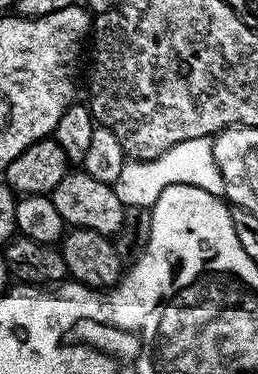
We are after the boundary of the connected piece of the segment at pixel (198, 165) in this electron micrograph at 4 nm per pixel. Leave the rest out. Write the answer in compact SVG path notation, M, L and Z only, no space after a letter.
M210 137L179 142L179 146L171 146L171 150L154 160L129 160L123 170L119 170L119 178L112 185L119 202L126 208L152 209L162 190L172 184L199 186L199 190L207 190L207 194L222 195L221 171L213 157L213 141Z

